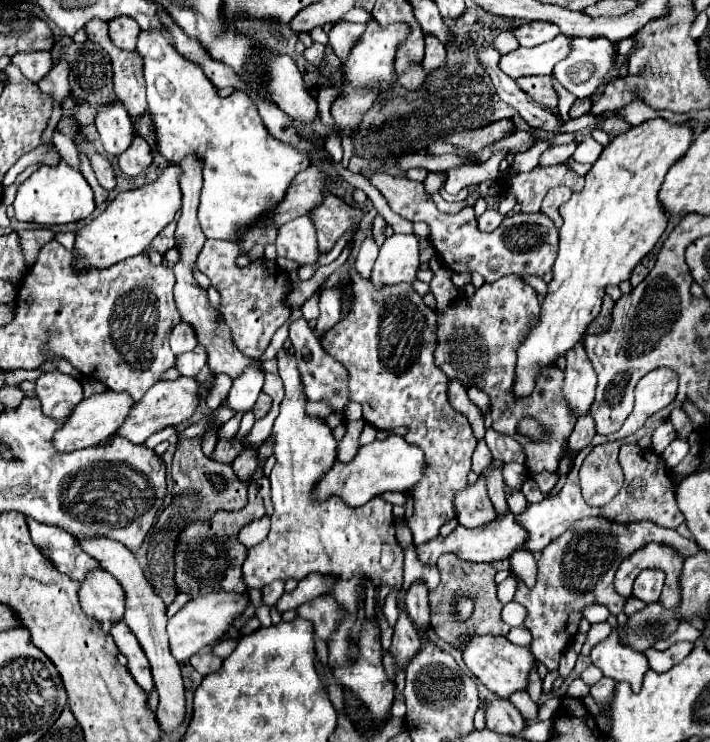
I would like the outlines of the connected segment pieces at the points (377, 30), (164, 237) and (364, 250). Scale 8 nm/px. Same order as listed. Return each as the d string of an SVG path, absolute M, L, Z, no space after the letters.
M367 23L367 31L361 35L361 39L357 41L357 45L351 49L351 55L345 63L341 63L341 75L345 77L343 79L343 85L355 85L355 87L365 87L365 85L375 85L379 83L381 87L381 95L389 91L389 81L393 79L393 61L395 61L395 51L397 51L397 45L407 37L407 25L403 23L393 23L393 25L387 25L387 27L381 27L377 23Z
M173 221L173 223L169 223L155 239L153 239L153 243L151 243L151 247L155 247L157 251L161 251L161 253L165 253L165 251L169 251L169 249L173 249L173 247L177 247L177 241L175 241L175 237L173 237L173 231L175 231L175 227L177 227L177 223Z
M373 237L365 239L363 245L361 245L361 249L359 249L357 261L355 261L355 269L357 269L359 277L369 279L371 269L373 269L373 263L375 263L375 259L377 259L377 253L379 253L379 247L375 245L375 239L373 239Z

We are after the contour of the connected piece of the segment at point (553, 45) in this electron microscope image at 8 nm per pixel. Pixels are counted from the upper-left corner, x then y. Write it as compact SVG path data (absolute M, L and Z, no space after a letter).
M557 35L553 41L547 41L537 47L519 47L507 55L501 55L499 69L511 79L523 75L551 75L555 63L565 59L569 51L569 39L565 35Z

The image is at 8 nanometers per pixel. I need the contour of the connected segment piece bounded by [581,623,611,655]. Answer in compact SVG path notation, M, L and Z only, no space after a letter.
M595 623L595 625L591 625L591 629L589 629L589 633L587 633L587 643L583 645L583 655L589 655L589 651L591 651L591 647L595 645L595 643L599 643L599 641L603 641L607 635L611 633L611 625L609 623Z

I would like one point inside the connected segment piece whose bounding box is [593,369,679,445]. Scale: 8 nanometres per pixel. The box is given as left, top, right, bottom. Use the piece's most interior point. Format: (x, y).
(657, 389)

